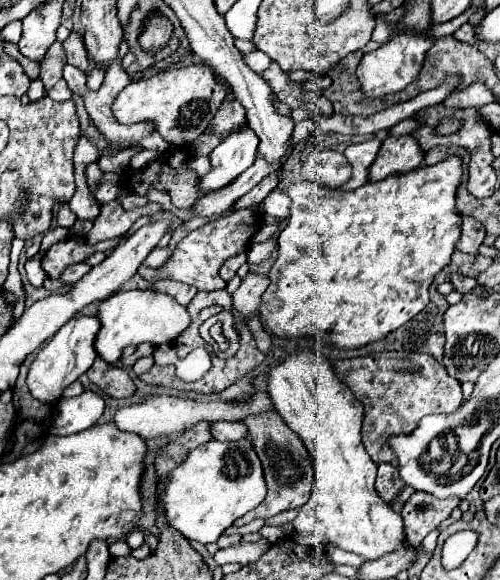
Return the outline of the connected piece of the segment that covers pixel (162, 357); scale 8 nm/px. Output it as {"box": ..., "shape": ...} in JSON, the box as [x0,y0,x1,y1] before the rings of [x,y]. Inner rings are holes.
{"box":[155,344,177,366],"shape":[[[163,344],[163,346],[155,346],[155,364],[159,366],[169,366],[169,364],[177,364],[177,352],[173,344]]]}

